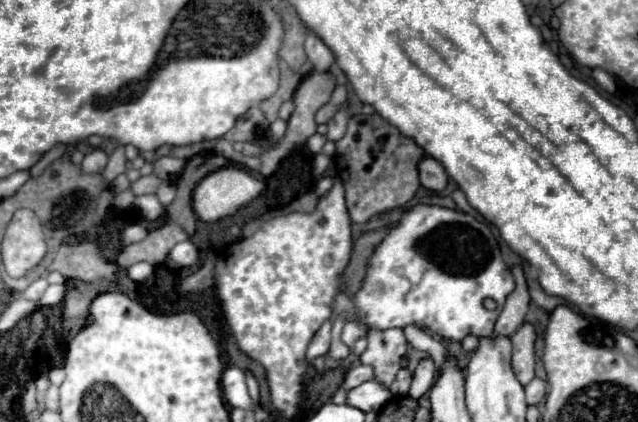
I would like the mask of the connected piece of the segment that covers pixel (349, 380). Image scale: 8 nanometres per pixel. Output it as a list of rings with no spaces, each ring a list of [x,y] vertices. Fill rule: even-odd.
[[[357,365],[357,367],[349,369],[343,385],[345,385],[345,389],[353,389],[353,387],[357,387],[357,385],[361,385],[373,377],[375,377],[375,371],[371,365]]]

